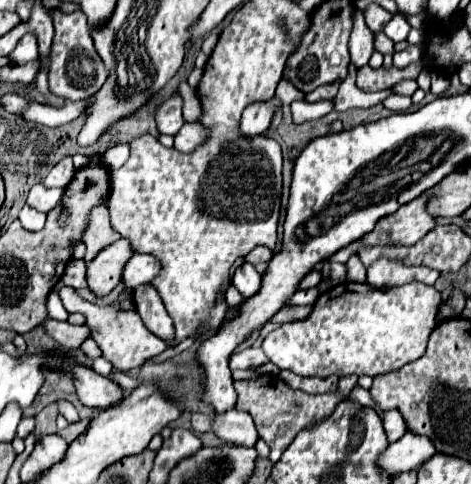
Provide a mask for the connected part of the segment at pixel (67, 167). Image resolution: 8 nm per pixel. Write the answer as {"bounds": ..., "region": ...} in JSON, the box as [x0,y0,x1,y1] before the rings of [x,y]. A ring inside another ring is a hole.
{"bounds":[44,157,74,189],"region":[[[66,157],[62,159],[58,165],[54,165],[48,173],[48,177],[44,179],[44,187],[52,189],[52,187],[66,187],[66,183],[70,183],[70,175],[74,175],[74,163],[72,163],[72,157]]]}

